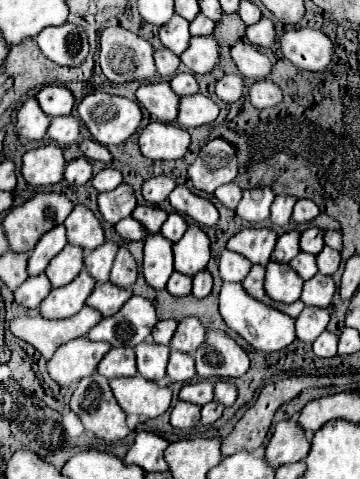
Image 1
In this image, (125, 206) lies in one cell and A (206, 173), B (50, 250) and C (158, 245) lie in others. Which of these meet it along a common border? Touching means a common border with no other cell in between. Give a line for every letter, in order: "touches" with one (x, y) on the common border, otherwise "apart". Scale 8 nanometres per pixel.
A: apart
B: apart
C: apart

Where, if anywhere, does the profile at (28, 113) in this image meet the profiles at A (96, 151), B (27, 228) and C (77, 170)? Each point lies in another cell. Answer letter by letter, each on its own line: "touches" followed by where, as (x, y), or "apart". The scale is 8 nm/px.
A: apart
B: apart
C: apart

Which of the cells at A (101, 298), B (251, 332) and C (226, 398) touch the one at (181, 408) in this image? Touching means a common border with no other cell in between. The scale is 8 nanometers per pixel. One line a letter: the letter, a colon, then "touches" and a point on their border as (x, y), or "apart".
A: apart
B: apart
C: apart

